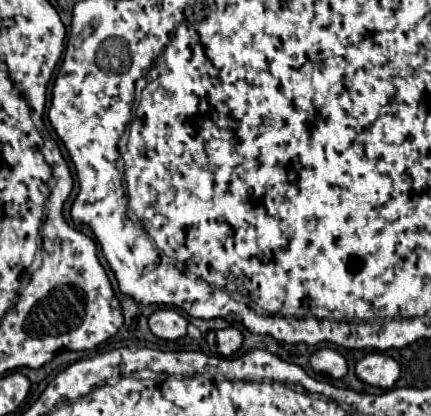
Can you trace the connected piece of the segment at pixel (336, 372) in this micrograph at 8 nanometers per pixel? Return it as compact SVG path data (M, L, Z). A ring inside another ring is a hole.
M320 348L310 356L310 364L314 372L318 374L328 374L332 378L342 378L346 374L346 360L340 352L330 350L330 348Z

